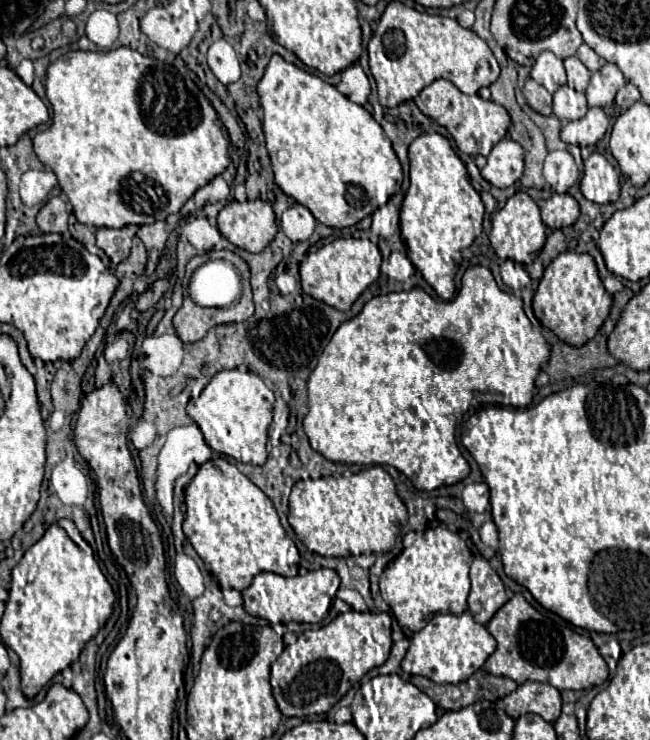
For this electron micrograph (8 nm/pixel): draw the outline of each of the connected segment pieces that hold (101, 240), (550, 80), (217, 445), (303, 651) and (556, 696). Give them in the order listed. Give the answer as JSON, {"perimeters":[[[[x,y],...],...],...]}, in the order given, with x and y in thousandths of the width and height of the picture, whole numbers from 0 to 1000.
{"perimeters":[[[[151,309],[151,334],[172,355],[188,355],[200,342],[203,323],[191,309]]],[[[834,69],[818,91],[815,104],[837,115],[843,126],[852,126],[858,118],[871,115],[871,96],[862,77],[855,77],[849,69]]],[[[338,501],[314,523],[308,536],[289,545],[289,561],[305,572],[314,585],[317,599],[326,609],[351,615],[369,626],[406,628],[412,609],[412,574],[418,572],[422,531],[406,520],[406,515],[385,501]]],[[[535,826],[492,850],[458,858],[452,872],[440,872],[437,882],[418,899],[418,936],[440,969],[474,969],[502,964],[517,953],[535,931],[575,901],[585,901],[603,874],[597,828]]],[[[809,920],[797,926],[797,931],[775,942],[775,961],[797,972],[806,964],[825,964],[840,974],[855,974],[865,961],[862,934],[843,923]]]]}

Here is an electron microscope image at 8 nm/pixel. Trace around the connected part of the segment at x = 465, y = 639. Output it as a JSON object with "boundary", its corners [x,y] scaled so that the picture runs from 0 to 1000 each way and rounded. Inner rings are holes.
{"boundary":[[[720,826],[705,831],[668,831],[658,845],[634,861],[631,877],[618,893],[628,912],[652,912],[668,923],[708,923],[735,907],[745,893],[760,882],[763,864],[751,850],[726,836]]]}

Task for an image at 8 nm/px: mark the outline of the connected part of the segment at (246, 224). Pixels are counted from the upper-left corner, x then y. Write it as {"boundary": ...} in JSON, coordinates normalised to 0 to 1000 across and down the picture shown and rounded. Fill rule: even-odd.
{"boundary":[[[394,269],[394,272],[378,272],[378,274],[366,274],[366,272],[354,272],[338,288],[335,288],[335,309],[338,315],[363,334],[385,339],[385,342],[400,342],[425,318],[428,307],[425,307],[425,296],[422,296],[422,285],[412,274]]]}

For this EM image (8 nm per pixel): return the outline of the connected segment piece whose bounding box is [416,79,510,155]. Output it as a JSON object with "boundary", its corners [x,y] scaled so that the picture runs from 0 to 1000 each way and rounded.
{"boundary":[[[674,107],[665,115],[652,118],[646,123],[646,128],[640,131],[640,142],[652,155],[668,161],[674,169],[686,172],[689,180],[695,182],[702,199],[717,209],[751,209],[754,201],[769,188],[778,185],[778,177],[785,169],[785,155],[772,142],[766,142],[760,136],[748,136],[735,128],[720,131],[698,112],[692,112],[686,107]]]}

